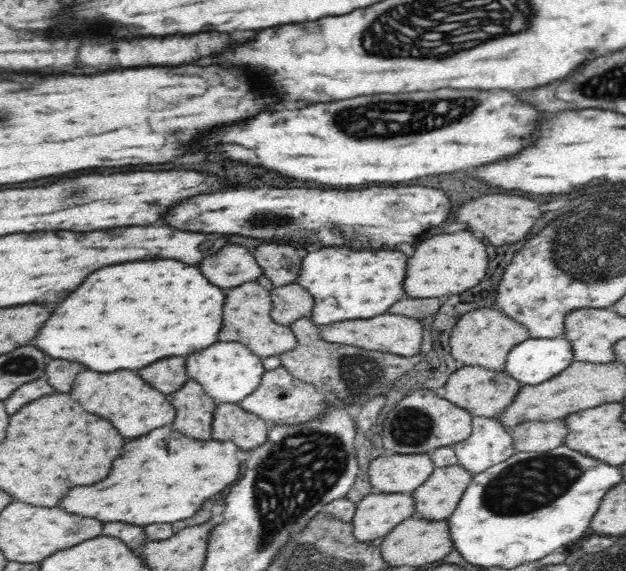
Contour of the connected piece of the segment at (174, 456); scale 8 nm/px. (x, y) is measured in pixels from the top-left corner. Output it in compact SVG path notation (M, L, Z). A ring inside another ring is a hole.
M172 426L165 428L155 428L147 436L141 436L125 446L123 458L119 458L113 464L111 474L91 486L81 486L81 488L71 488L67 496L61 500L67 512L87 516L87 518L97 518L101 522L127 522L127 524L137 524L137 526L147 526L147 524L161 524L161 522L177 522L191 518L195 512L201 510L203 502L207 502L213 494L221 492L229 484L233 484L239 476L241 463L237 460L238 446L231 441L197 440L187 438L179 434L176 430L171 430Z

